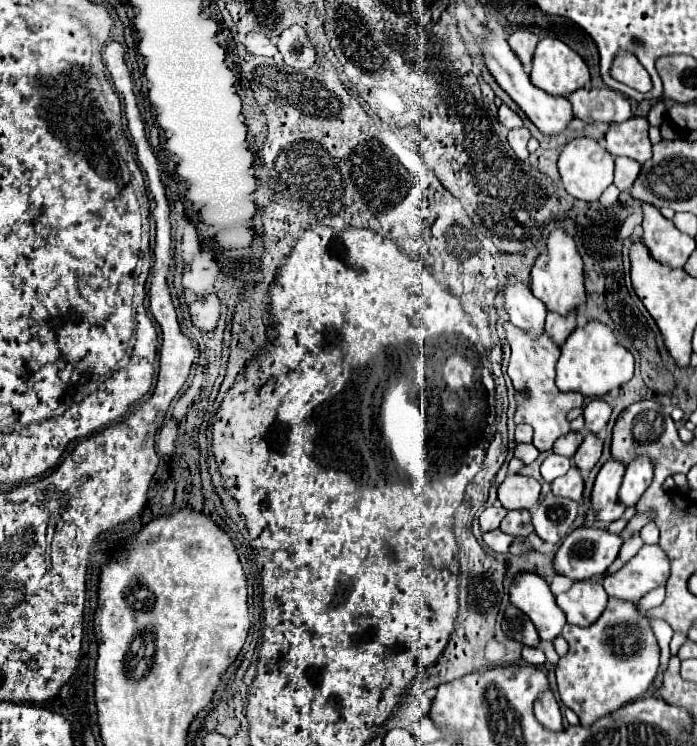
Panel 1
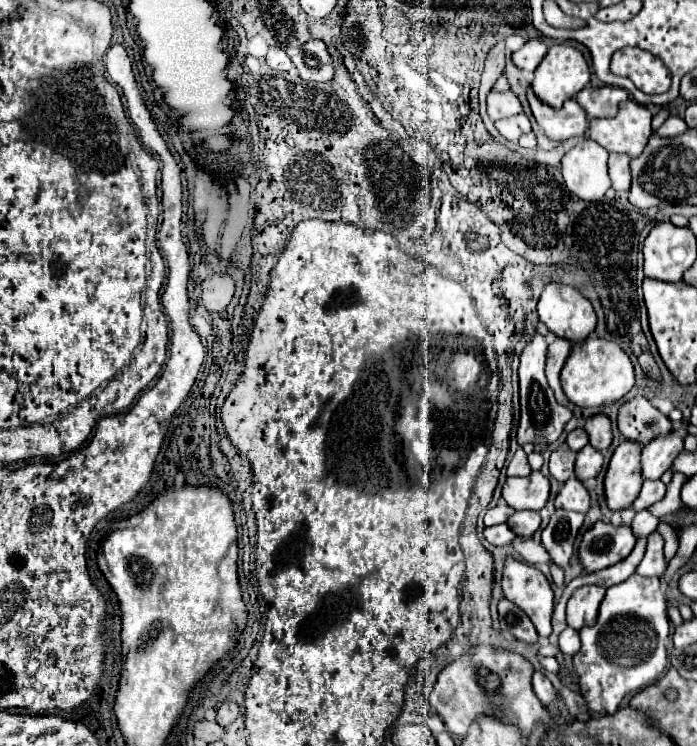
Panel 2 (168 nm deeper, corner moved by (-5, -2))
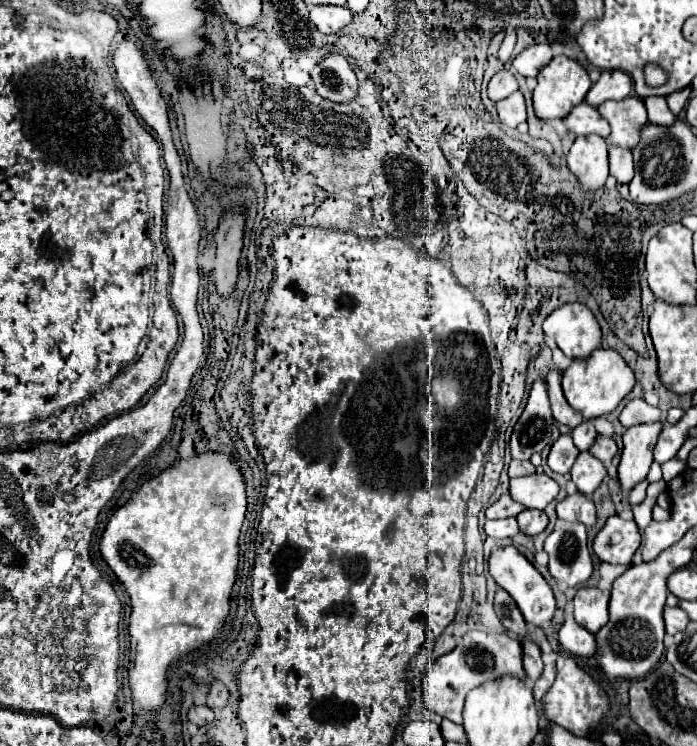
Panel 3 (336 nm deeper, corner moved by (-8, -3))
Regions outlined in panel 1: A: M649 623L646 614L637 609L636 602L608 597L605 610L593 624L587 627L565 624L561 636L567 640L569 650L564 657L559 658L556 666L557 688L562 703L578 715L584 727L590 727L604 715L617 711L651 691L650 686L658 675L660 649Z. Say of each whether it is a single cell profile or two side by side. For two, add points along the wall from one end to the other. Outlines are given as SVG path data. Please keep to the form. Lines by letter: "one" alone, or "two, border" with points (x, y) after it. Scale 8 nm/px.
A: one

